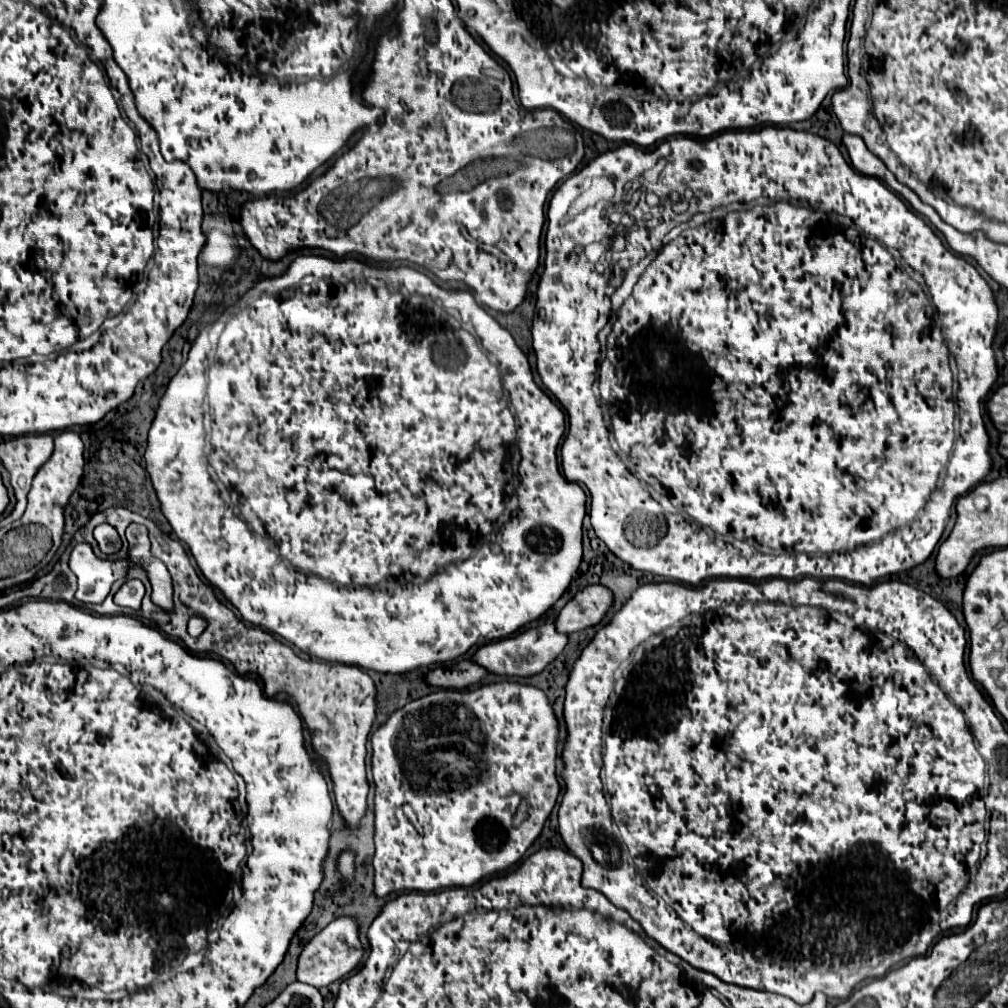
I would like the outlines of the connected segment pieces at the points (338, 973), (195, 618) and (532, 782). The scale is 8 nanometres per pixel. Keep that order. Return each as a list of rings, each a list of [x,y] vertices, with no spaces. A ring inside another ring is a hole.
[[[340,917],[324,927],[318,935],[314,935],[300,953],[296,979],[300,983],[308,983],[316,989],[326,987],[342,977],[346,977],[362,959],[362,945],[358,941],[358,923],[352,917]]]
[[[199,614],[192,615],[192,617],[190,617],[190,621],[188,621],[188,633],[190,633],[192,637],[198,637],[206,627],[207,622]]]
[[[501,681],[484,684],[476,689],[456,691],[456,689],[444,689],[430,693],[426,697],[420,697],[416,701],[410,701],[402,709],[394,711],[390,719],[380,725],[372,733],[372,777],[374,777],[374,893],[378,897],[386,897],[392,891],[436,891],[446,887],[473,887],[484,877],[504,871],[518,863],[526,849],[534,843],[534,839],[540,835],[544,821],[548,819],[556,797],[558,797],[558,777],[556,777],[556,737],[558,737],[558,721],[554,717],[552,705],[548,703],[546,695],[530,685]],[[402,805],[412,805],[420,829],[414,827],[414,823],[406,817],[402,811]]]

